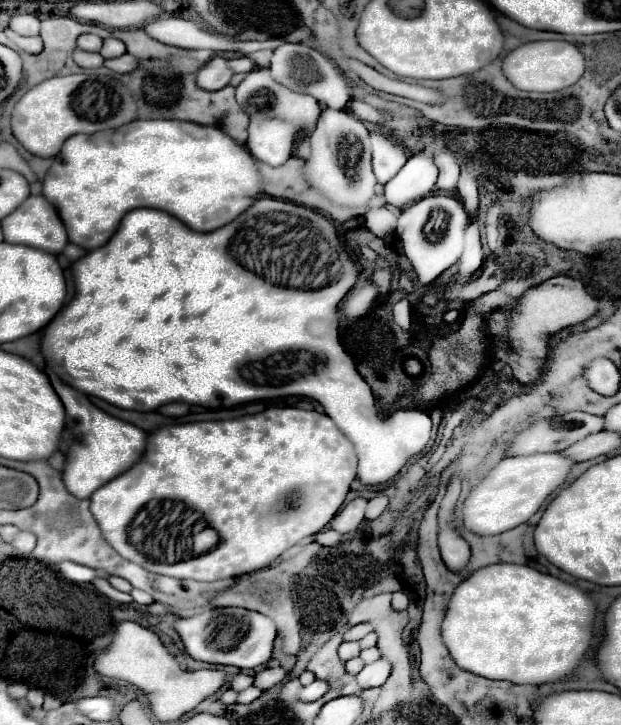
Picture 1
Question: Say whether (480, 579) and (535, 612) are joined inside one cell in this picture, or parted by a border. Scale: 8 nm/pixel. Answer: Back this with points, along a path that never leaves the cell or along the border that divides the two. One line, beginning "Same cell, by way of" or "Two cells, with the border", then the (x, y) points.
Same cell, by way of (492, 604)

